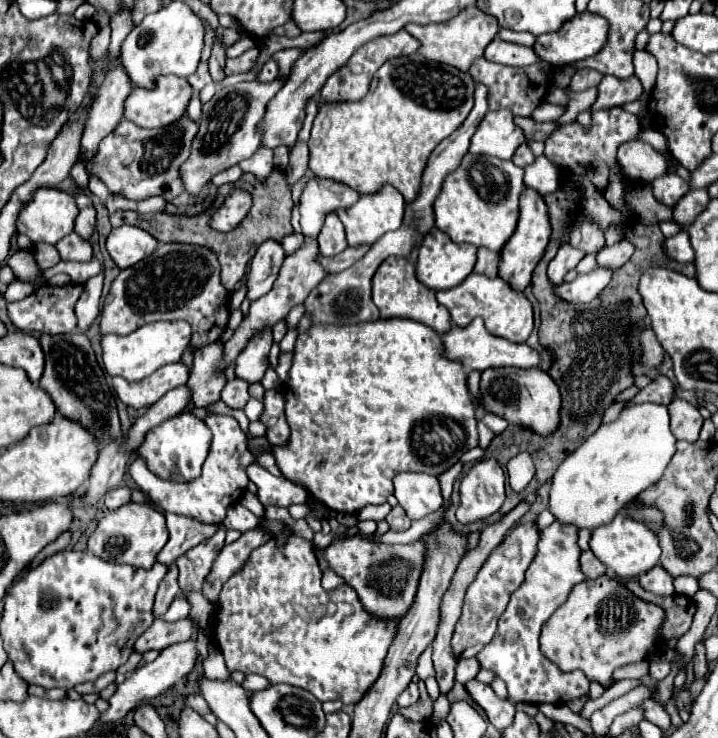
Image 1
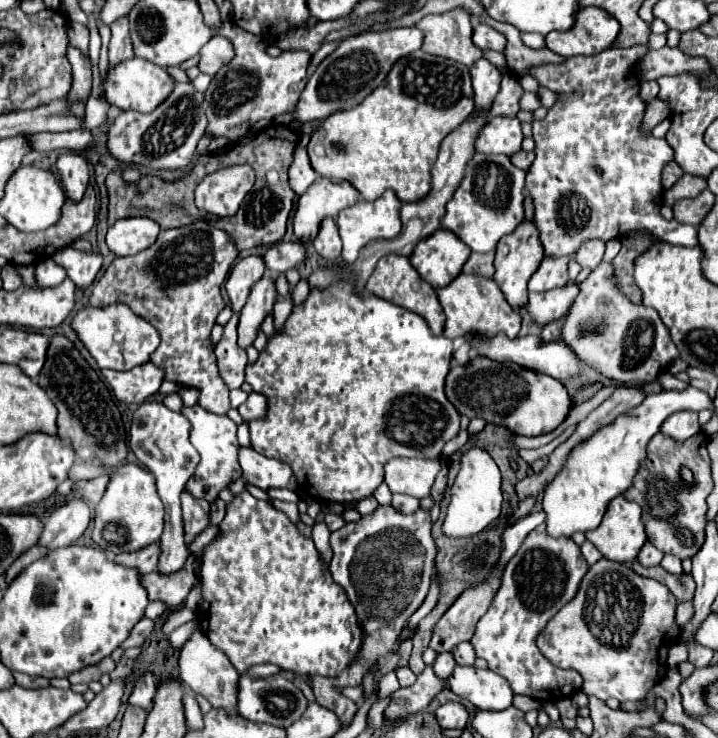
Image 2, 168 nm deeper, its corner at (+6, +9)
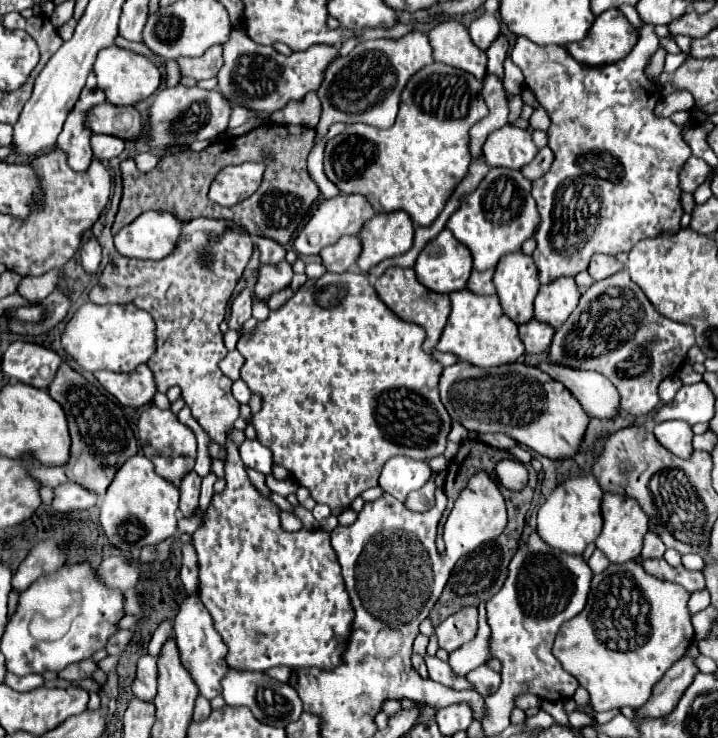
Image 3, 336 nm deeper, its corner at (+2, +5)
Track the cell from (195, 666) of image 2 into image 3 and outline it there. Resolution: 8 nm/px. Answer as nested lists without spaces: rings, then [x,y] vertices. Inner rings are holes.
[[[196,593],[186,595],[186,599],[180,605],[178,615],[174,617],[172,629],[176,633],[176,645],[180,649],[182,661],[188,667],[188,671],[192,673],[192,677],[200,689],[200,695],[204,695],[206,699],[214,699],[214,697],[222,695],[220,681],[228,669],[226,659],[224,659],[226,657],[226,645],[224,645],[220,633],[214,629],[212,615],[206,611],[206,607],[202,605],[202,601]]]

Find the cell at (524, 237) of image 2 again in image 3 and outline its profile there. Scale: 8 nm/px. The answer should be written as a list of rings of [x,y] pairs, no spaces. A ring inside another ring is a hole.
[[[510,253],[502,257],[496,265],[494,285],[504,313],[516,325],[524,325],[534,317],[534,299],[540,285],[532,257],[524,253]]]

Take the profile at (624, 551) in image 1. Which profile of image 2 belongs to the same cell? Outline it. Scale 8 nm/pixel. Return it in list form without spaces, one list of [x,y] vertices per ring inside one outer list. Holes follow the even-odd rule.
[[[622,495],[614,497],[600,527],[588,531],[586,539],[592,541],[598,551],[610,561],[634,561],[646,543],[646,529],[640,517],[640,507],[626,501]]]

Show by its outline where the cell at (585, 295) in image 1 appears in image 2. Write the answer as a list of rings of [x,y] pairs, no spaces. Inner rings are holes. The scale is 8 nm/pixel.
[[[568,283],[560,289],[550,289],[546,293],[530,293],[528,311],[530,317],[542,327],[554,319],[560,319],[572,307],[580,293],[580,283]]]

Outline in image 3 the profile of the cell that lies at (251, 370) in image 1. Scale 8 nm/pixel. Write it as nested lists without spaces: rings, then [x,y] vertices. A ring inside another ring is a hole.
[[[284,259],[276,265],[268,265],[268,263],[260,263],[260,271],[258,271],[258,283],[254,287],[254,293],[260,299],[268,299],[272,293],[284,289],[286,285],[290,285],[292,281],[292,265]]]

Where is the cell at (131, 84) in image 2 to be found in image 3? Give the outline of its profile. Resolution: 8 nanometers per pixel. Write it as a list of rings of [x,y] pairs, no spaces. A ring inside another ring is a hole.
[[[118,45],[98,51],[92,71],[96,73],[98,87],[106,93],[106,99],[114,105],[136,105],[138,101],[154,95],[154,91],[160,85],[160,71],[148,57],[122,49]]]

